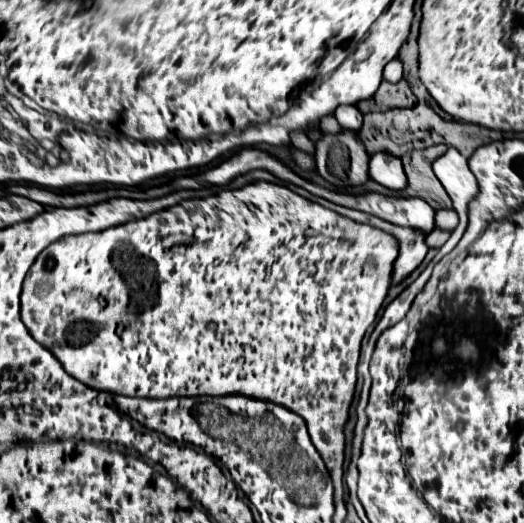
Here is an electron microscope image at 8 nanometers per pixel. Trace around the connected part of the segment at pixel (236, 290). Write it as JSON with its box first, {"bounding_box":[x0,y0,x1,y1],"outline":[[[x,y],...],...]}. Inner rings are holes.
{"bounding_box":[20,182,398,506],"outline":[[[252,182],[238,190],[224,190],[214,196],[184,200],[172,208],[154,212],[142,220],[132,220],[104,232],[88,232],[88,234],[68,234],[68,238],[60,238],[60,242],[52,242],[48,250],[40,252],[32,270],[28,270],[28,278],[24,278],[22,294],[20,294],[20,314],[22,322],[32,334],[36,342],[48,348],[64,366],[64,370],[76,380],[84,382],[96,390],[110,390],[112,394],[136,396],[136,398],[174,398],[174,396],[228,396],[228,394],[244,394],[248,398],[284,404],[288,410],[300,414],[308,426],[308,434],[312,444],[320,452],[332,482],[334,482],[334,500],[336,506],[344,504],[344,424],[348,420],[348,410],[354,398],[356,386],[356,366],[360,356],[360,344],[374,322],[392,282],[392,264],[398,256],[398,240],[394,240],[388,232],[382,232],[374,226],[354,222],[346,216],[340,216],[316,202],[302,198],[300,194],[288,190],[286,186],[272,182]],[[38,282],[50,284],[48,298],[36,298],[34,286]]]}

